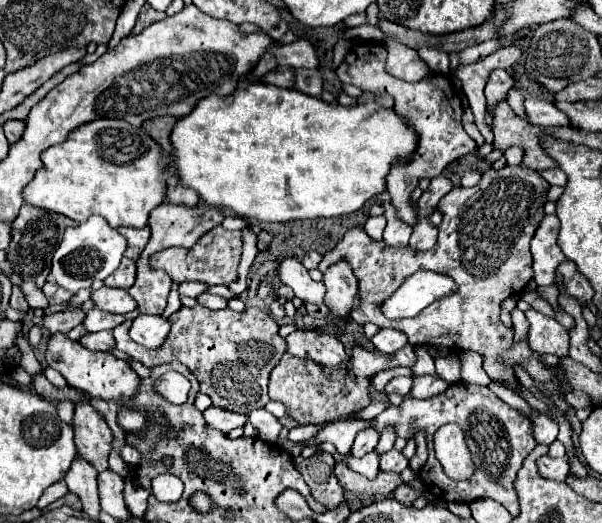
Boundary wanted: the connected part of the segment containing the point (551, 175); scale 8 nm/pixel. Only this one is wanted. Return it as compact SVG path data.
M544 170L544 172L540 172L550 184L556 184L556 186L564 186L566 184L566 174L562 172L562 170Z

